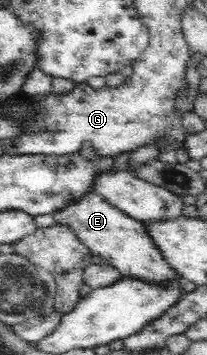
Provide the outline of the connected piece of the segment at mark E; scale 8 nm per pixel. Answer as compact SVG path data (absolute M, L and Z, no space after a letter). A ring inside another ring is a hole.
M93 190L55 210L53 215L56 225L71 230L94 256L101 256L105 263L117 268L122 276L160 283L160 286L164 286L165 282L176 275L179 277L179 274L164 262L163 256L148 236L143 224L112 206Z

